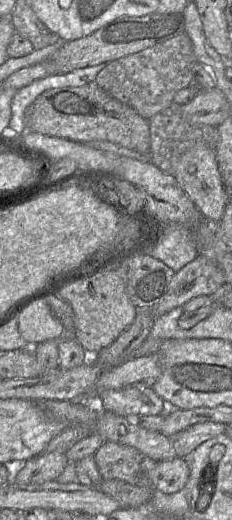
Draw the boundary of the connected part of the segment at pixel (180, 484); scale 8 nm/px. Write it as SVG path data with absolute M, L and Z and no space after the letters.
M183 458L157 462L152 473L152 487L166 494L176 493L184 488L190 476L190 468Z

